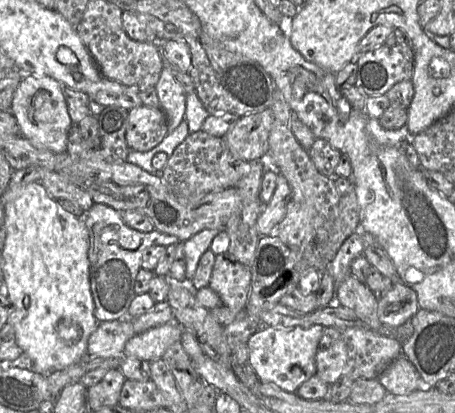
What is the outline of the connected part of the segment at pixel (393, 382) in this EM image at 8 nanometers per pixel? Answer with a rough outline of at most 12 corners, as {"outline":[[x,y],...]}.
{"outline":[[403,355],[378,381],[390,394],[420,388],[416,367]]}

